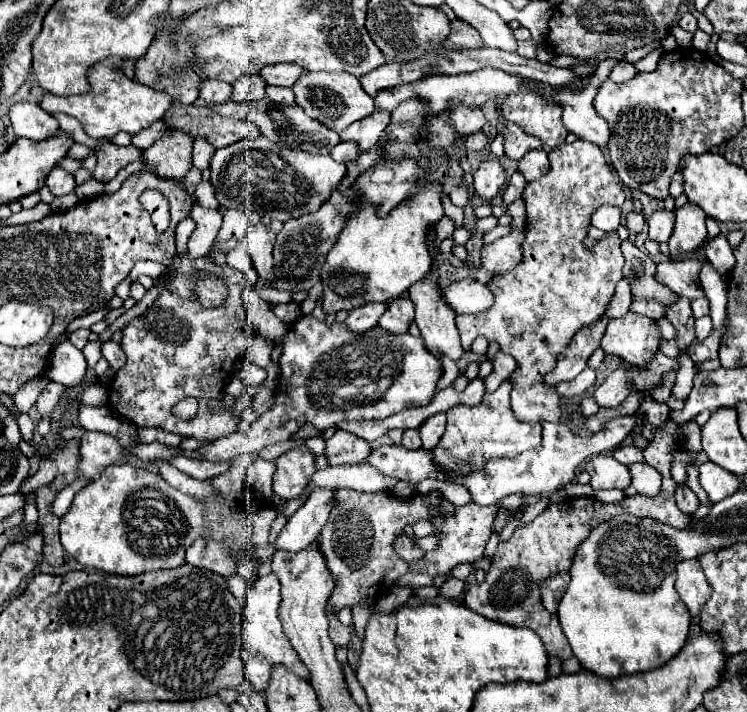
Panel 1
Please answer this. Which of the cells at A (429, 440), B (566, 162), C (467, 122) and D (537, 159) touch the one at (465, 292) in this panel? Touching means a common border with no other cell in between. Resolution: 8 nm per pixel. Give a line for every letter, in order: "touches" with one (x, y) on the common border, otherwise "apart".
A: apart
B: touches (486, 308)
C: apart
D: apart

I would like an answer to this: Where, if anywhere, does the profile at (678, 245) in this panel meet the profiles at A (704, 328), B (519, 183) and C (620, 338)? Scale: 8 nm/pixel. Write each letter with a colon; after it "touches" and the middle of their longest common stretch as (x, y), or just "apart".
A: apart
B: apart
C: apart

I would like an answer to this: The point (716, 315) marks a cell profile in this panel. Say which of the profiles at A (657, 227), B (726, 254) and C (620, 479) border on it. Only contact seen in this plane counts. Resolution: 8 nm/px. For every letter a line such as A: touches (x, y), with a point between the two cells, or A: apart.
A: apart
B: touches (714, 268)
C: apart

